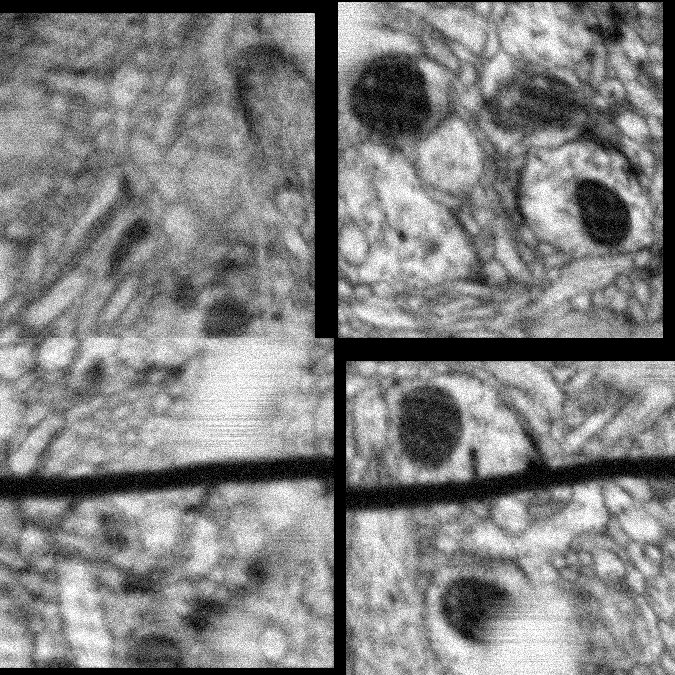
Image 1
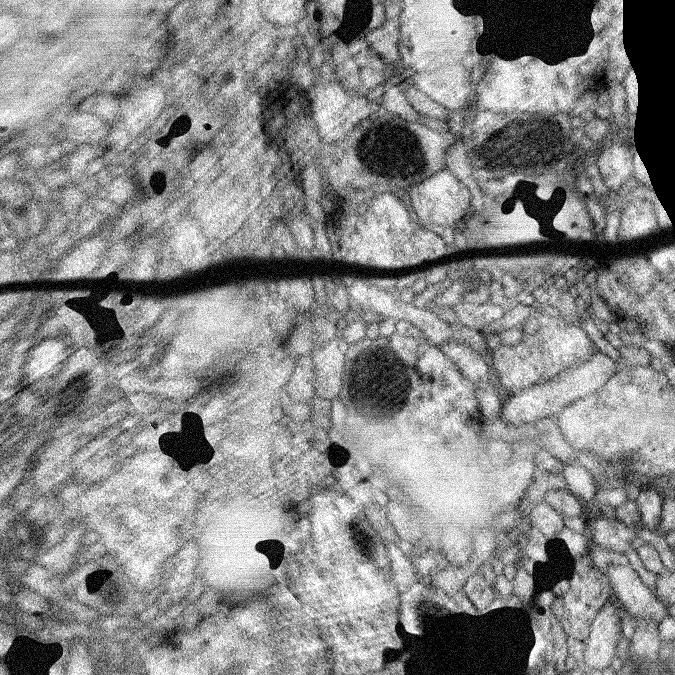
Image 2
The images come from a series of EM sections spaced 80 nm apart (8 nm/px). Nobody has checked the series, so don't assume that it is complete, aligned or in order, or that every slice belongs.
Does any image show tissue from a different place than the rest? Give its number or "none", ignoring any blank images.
none

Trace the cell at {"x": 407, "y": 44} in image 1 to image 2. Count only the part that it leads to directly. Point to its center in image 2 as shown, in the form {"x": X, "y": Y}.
{"x": 335, "y": 110}

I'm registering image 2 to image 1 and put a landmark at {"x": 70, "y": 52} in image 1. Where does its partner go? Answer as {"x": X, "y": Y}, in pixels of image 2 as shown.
{"x": 89, "y": 81}

